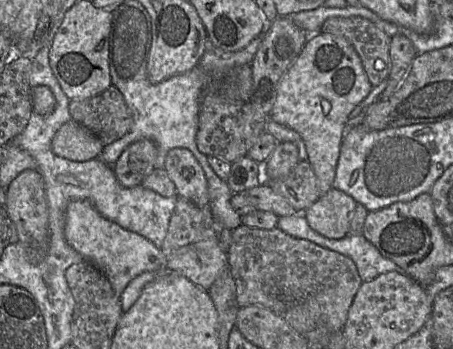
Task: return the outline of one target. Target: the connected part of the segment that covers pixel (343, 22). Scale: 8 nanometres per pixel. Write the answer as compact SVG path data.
M359 16L331 17L324 21L320 31L340 36L353 46L373 87L388 78L392 38L371 21Z

